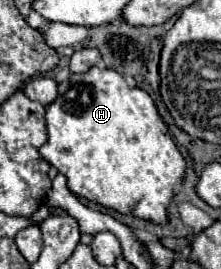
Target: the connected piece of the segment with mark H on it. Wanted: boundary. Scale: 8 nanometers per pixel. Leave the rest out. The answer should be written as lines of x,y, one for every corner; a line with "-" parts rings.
99,67
81,75
73,73
67,81
59,83
57,89
57,101
47,105
47,143
39,149
41,157
67,177
67,187
75,195
117,209
119,213
131,213
153,223
165,223
173,189
181,183
185,173
185,161
149,93
139,87
129,87
117,71

